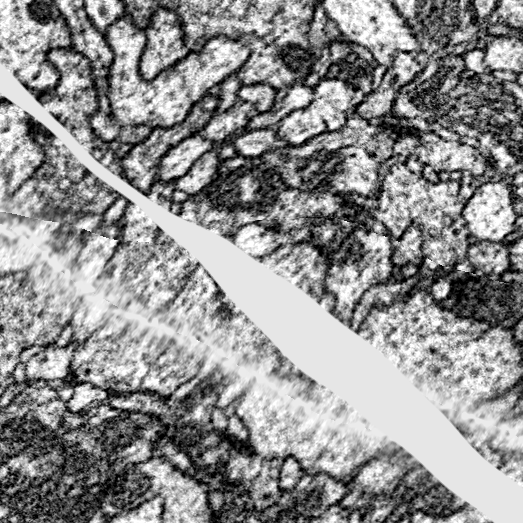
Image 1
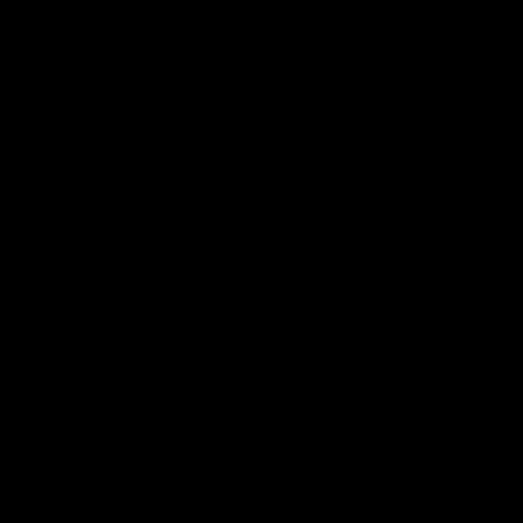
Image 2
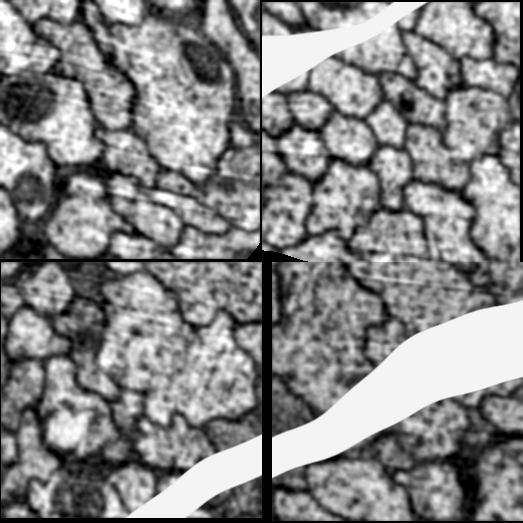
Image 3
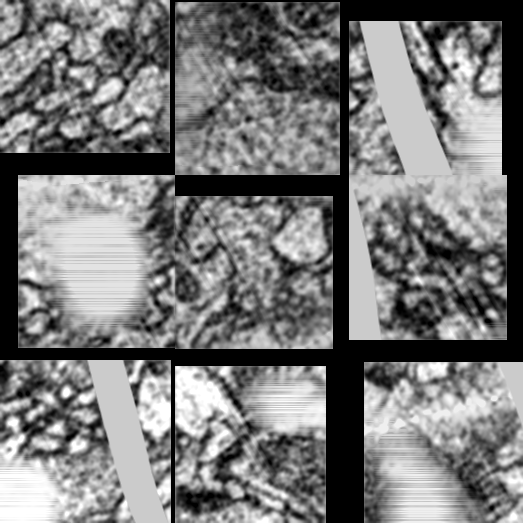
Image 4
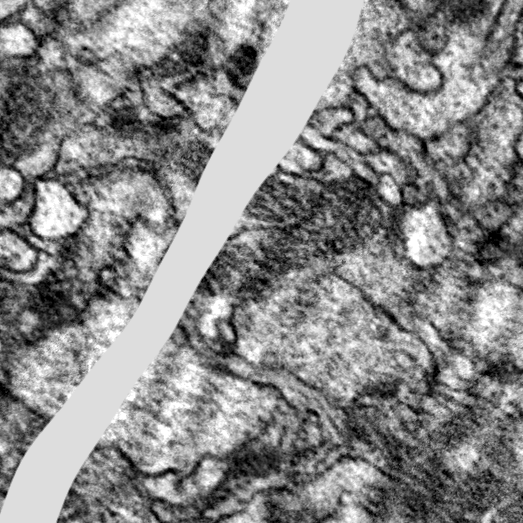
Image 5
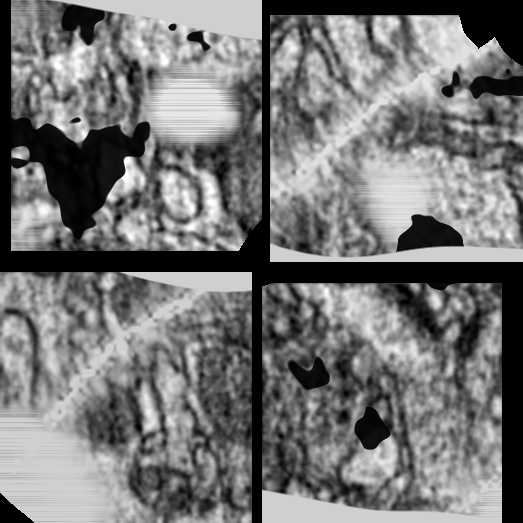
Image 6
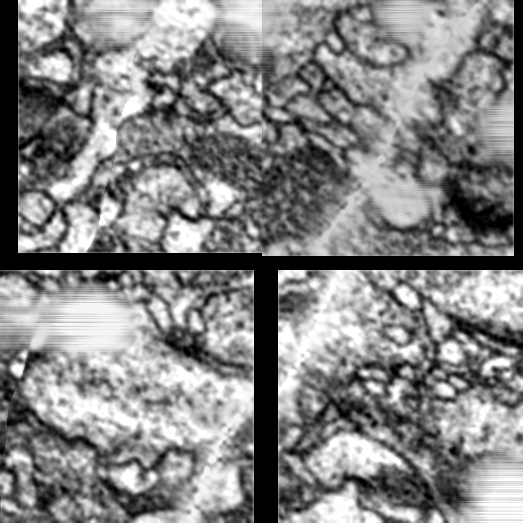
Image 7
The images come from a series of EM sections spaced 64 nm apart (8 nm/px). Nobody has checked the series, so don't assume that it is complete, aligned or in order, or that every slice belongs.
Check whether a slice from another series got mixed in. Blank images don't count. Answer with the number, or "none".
3

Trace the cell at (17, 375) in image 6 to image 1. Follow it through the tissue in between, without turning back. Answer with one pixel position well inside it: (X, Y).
(164, 48)

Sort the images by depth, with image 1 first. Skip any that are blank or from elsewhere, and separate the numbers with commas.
1, 4, 5, 7, 6

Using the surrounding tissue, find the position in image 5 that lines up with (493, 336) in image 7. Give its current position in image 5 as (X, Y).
(494, 363)

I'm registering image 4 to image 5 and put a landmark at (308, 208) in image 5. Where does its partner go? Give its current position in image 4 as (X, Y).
(275, 15)

